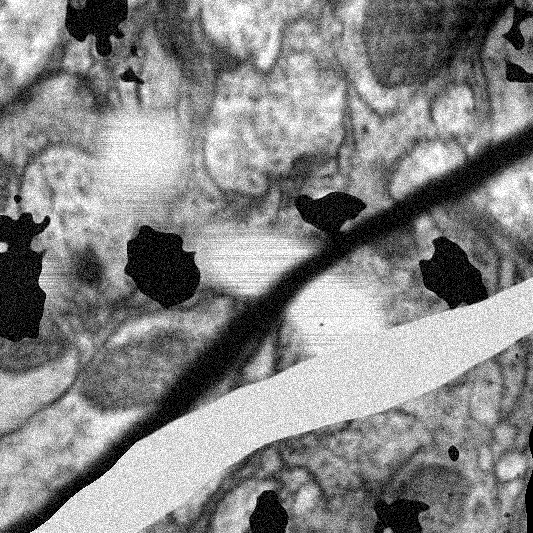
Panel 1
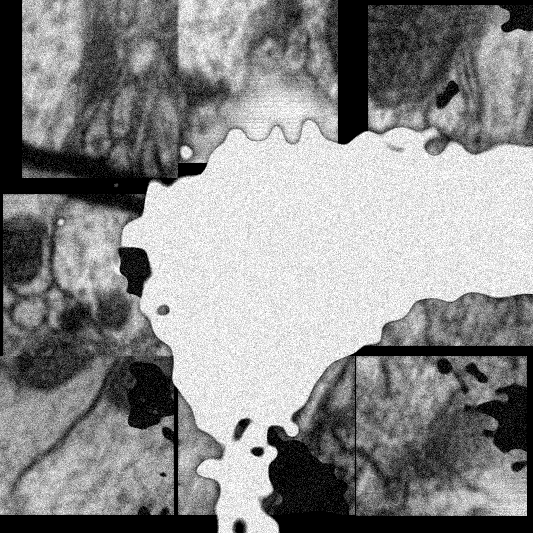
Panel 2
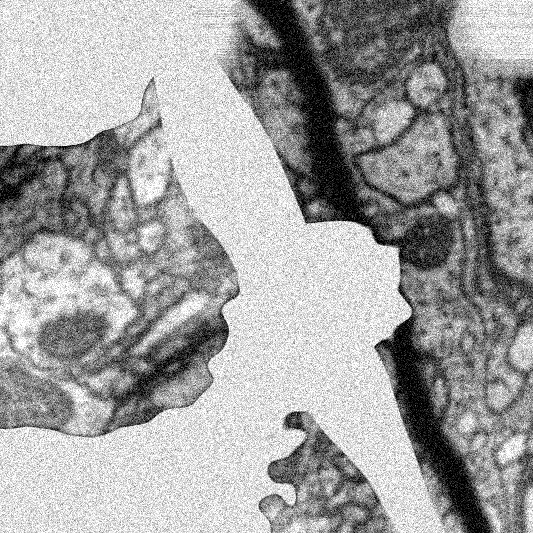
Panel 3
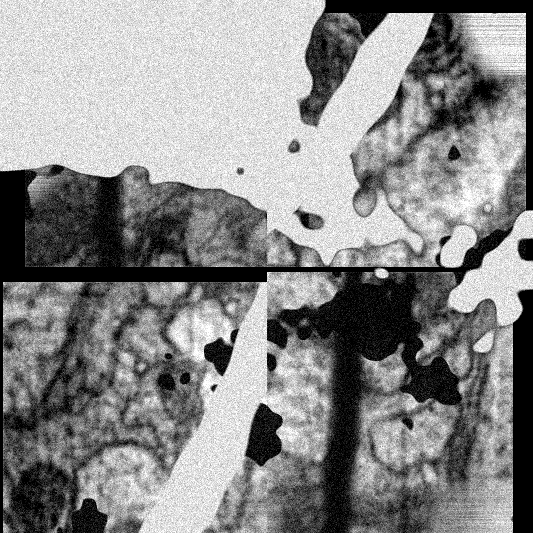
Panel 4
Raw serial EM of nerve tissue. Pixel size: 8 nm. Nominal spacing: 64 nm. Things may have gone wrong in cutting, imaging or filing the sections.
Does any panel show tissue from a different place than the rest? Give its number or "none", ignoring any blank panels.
none

